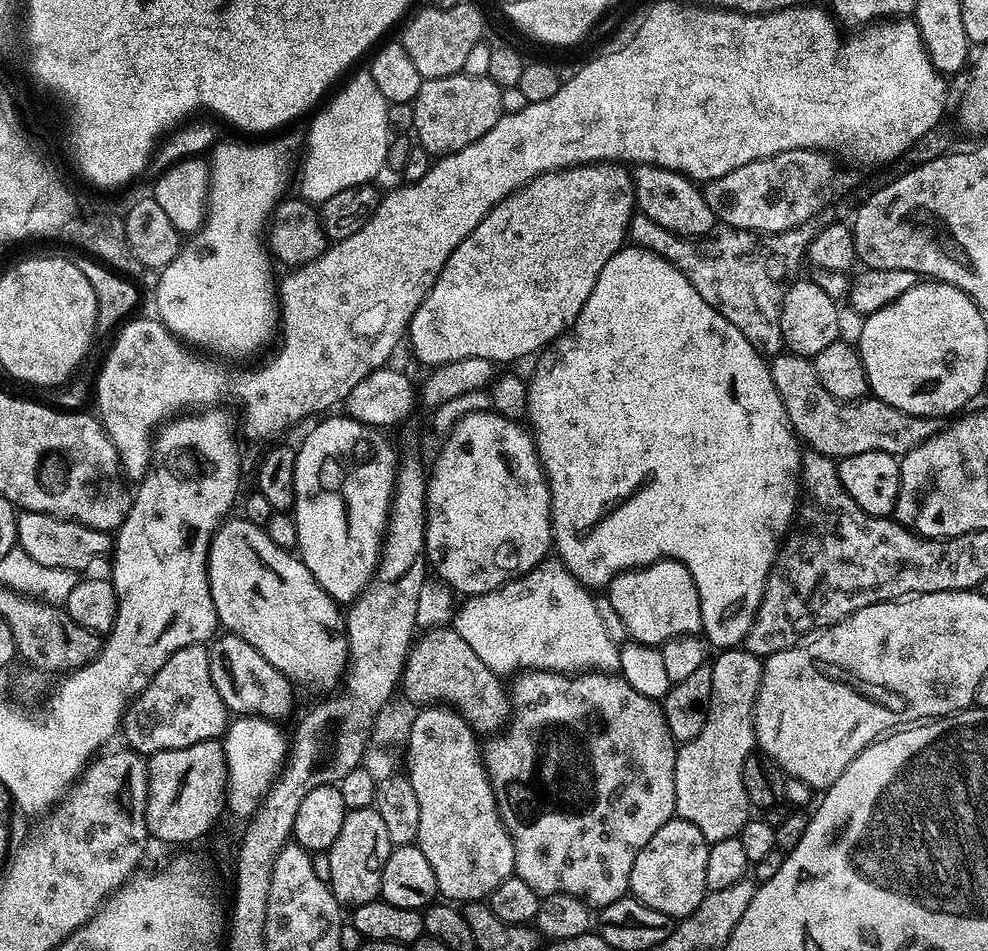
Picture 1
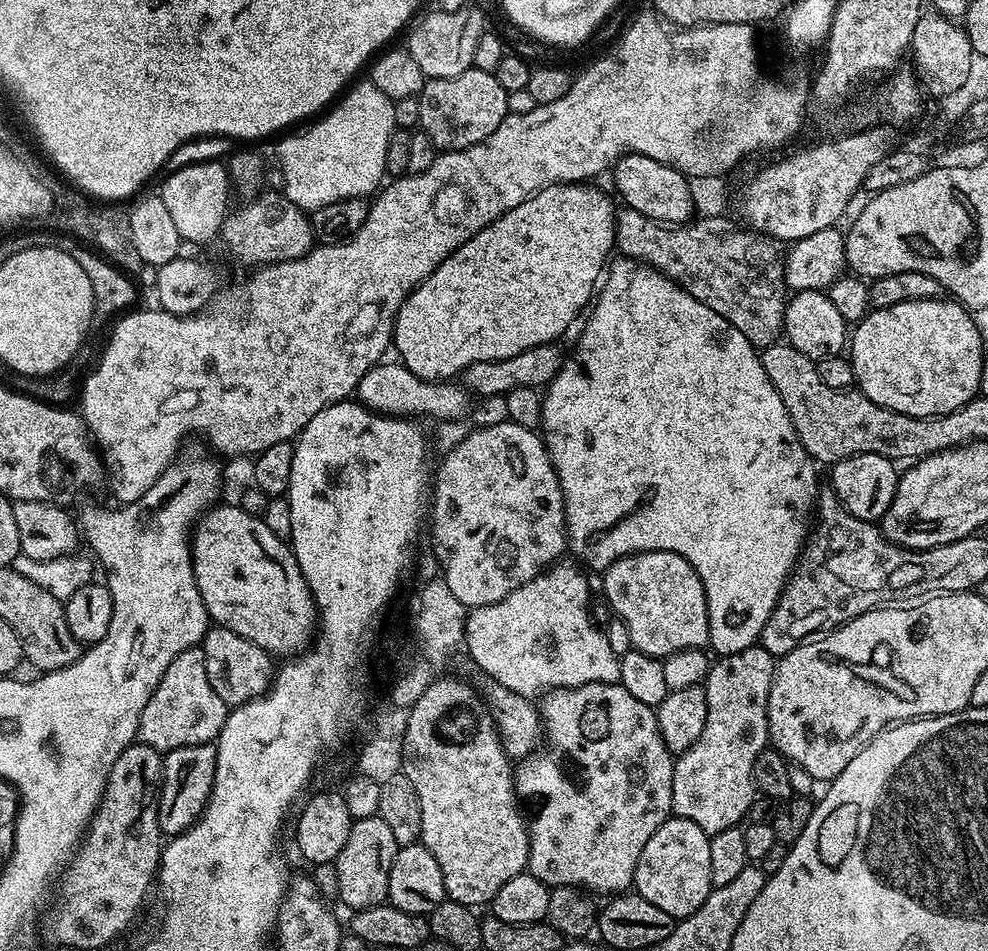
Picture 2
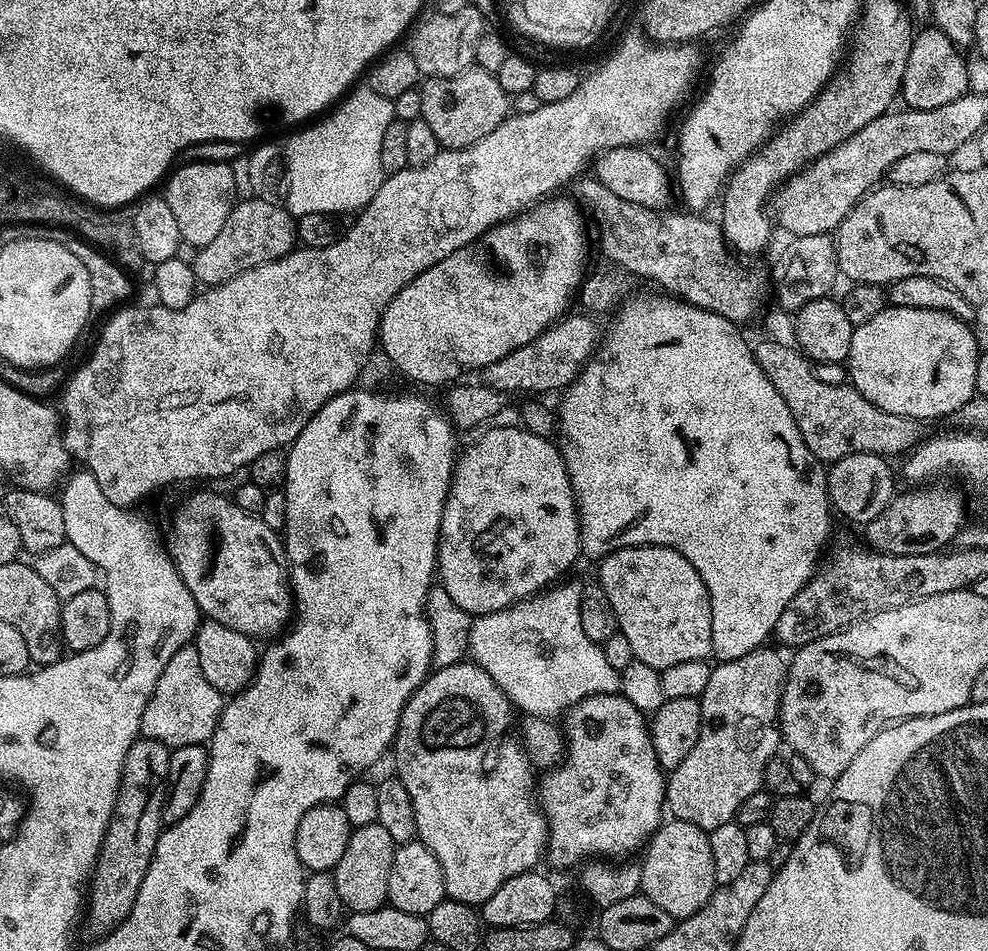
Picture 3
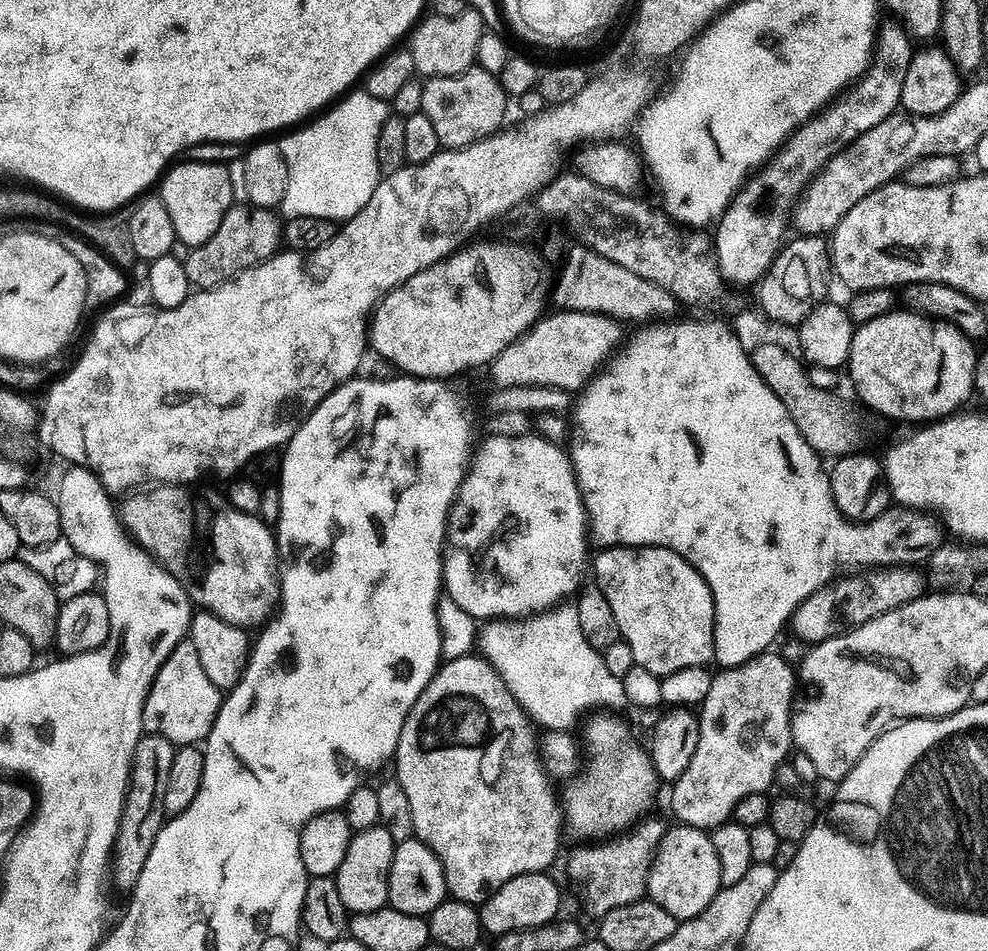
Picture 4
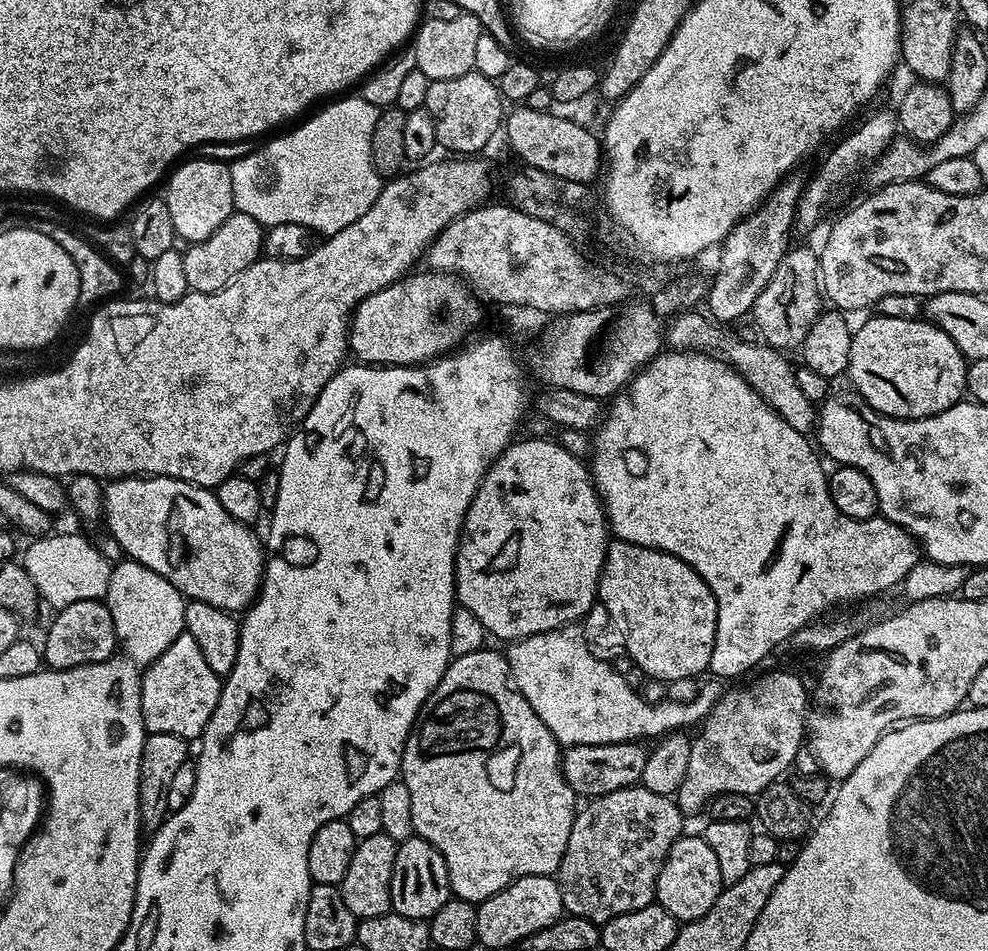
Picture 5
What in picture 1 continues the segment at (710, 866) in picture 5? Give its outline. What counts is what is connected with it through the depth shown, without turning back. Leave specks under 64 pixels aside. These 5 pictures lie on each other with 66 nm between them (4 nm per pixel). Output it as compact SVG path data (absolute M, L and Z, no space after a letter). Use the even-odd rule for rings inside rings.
M673 818L638 850L630 870L631 895L669 918L683 918L700 905L706 895L706 858L710 842L694 822Z

